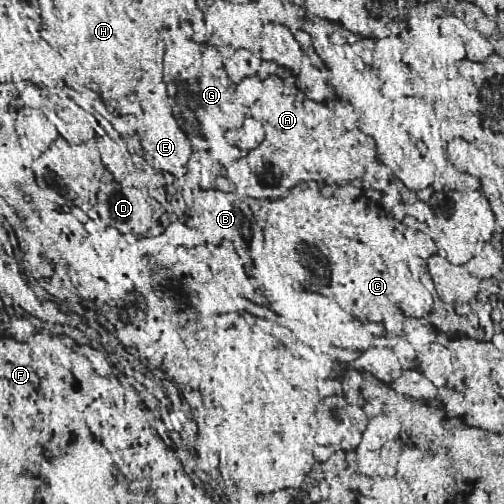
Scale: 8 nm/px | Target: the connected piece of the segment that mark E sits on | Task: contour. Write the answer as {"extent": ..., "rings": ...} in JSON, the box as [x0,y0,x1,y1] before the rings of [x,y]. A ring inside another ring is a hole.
{"extent":[136,83,192,175],"rings":[[[140,83],[136,89],[136,97],[140,97],[140,105],[144,109],[144,117],[142,117],[142,121],[138,121],[136,133],[140,135],[140,145],[142,145],[146,163],[152,165],[154,169],[166,171],[170,175],[182,175],[186,171],[188,157],[192,155],[192,147],[190,147],[184,131],[178,127],[178,123],[172,117],[172,109],[170,109],[168,97],[166,97],[166,85],[164,83],[158,83],[158,85]]]}

